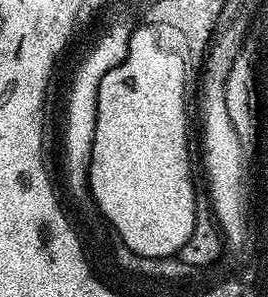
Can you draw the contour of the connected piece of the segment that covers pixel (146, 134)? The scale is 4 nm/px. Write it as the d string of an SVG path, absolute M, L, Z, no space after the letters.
M142 35L134 42L129 42L127 52L130 61L122 63L118 71L123 74L123 85L114 84L111 78L104 80L101 91L97 94L97 122L95 123L95 137L91 147L90 165L90 190L97 207L102 212L102 217L115 228L116 234L123 240L125 247L137 253L137 255L148 256L149 258L161 259L163 257L174 257L189 242L189 234L193 234L193 222L195 221L195 193L197 185L191 181L191 160L186 156L189 153L188 147L181 144L181 138L185 134L181 126L181 110L184 106L179 101L181 91L181 65L175 56L164 54L157 50L152 44L151 35Z

